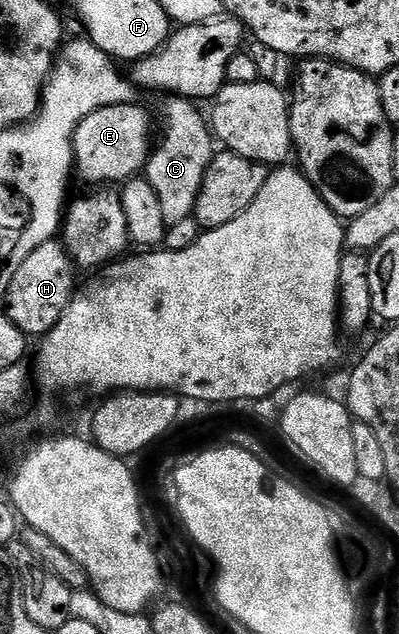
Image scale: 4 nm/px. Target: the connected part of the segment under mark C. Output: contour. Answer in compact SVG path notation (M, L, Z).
M174 95L164 96L153 108L153 117L157 122L157 137L163 142L152 148L147 158L145 176L153 187L157 200L161 203L161 215L166 226L181 223L181 219L189 219L195 212L195 200L199 194L201 183L205 179L207 169L211 166L211 158L217 152L216 142L208 118L196 102Z

